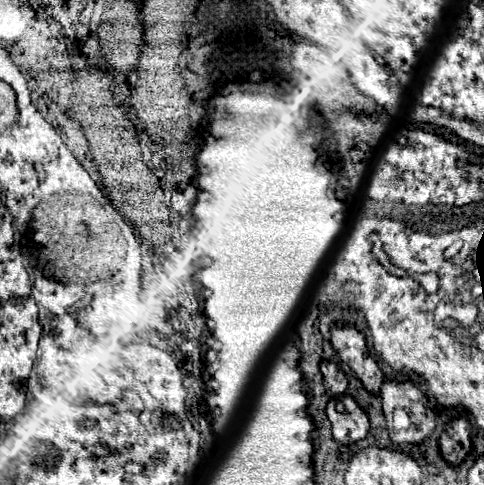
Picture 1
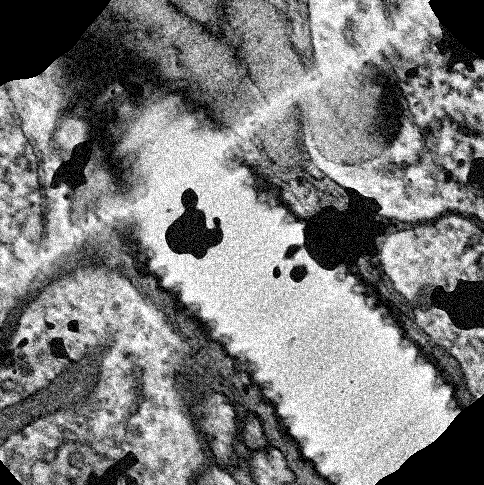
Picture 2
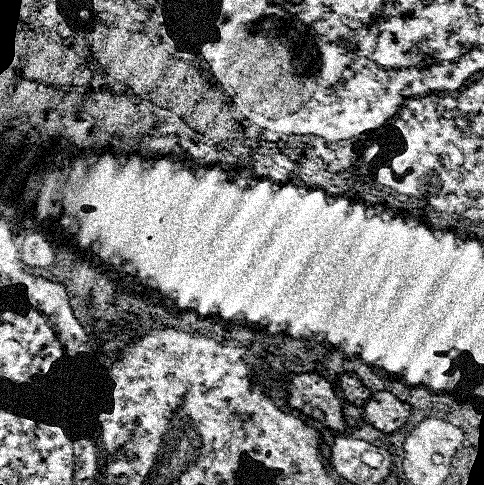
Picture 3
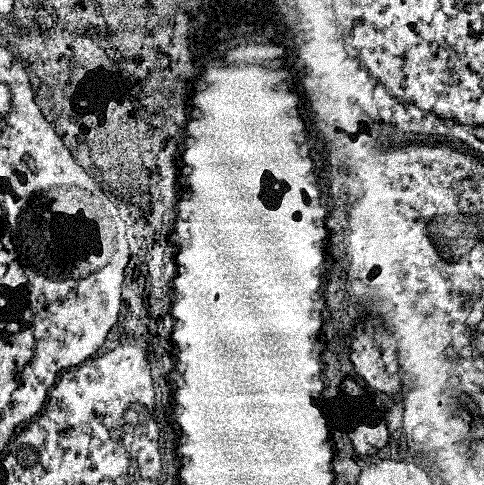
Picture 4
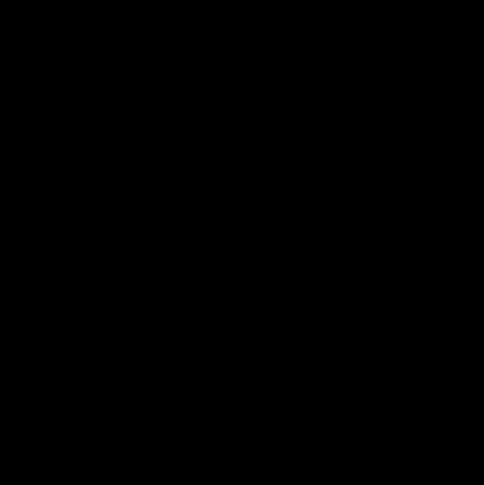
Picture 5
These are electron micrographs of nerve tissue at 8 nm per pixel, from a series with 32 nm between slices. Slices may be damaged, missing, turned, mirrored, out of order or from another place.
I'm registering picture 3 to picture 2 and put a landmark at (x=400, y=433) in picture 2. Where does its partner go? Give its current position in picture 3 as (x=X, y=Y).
(x=480, y=313)

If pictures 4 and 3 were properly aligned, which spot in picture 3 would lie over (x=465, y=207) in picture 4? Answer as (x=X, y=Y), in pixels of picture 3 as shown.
(x=152, y=452)

